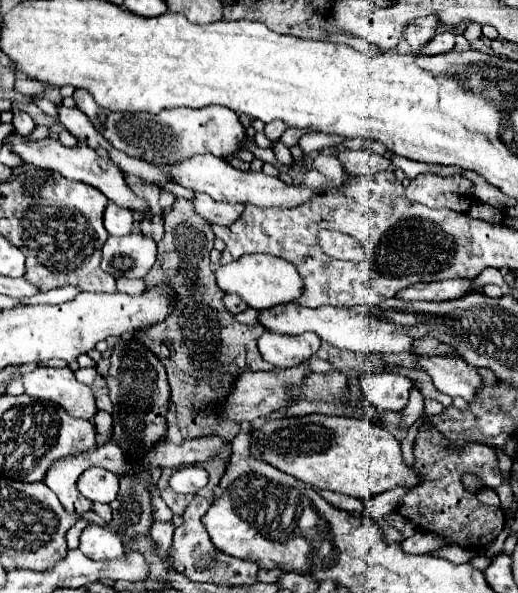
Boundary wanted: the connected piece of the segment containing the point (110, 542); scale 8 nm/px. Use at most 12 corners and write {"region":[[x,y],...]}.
{"region":[[87,525],[79,549],[93,561],[125,553],[111,529]]}

